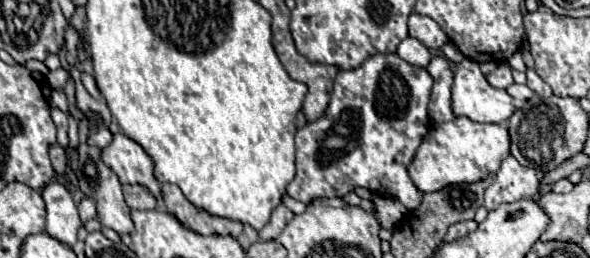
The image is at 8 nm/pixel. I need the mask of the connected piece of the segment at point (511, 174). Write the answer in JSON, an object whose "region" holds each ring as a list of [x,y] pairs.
{"region":[[[513,155],[505,157],[493,185],[485,191],[487,211],[495,211],[501,203],[513,203],[519,199],[531,199],[541,189],[545,171],[523,167]]]}

